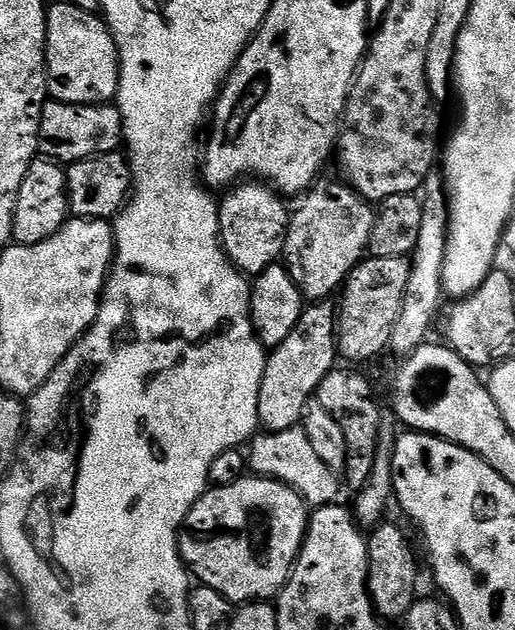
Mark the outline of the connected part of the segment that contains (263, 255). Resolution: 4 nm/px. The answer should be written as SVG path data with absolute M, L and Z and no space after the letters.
M258 179L235 184L226 195L218 206L218 240L229 261L243 275L257 275L269 265L279 264L290 226L291 210L286 209L282 202L285 200L269 184Z

